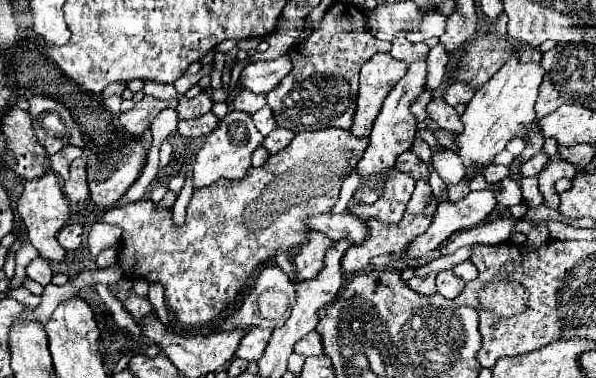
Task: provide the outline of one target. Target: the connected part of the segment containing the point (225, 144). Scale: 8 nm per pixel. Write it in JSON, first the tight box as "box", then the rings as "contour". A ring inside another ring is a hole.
{"box":[193,111,263,189],"contour":[[[231,111],[227,113],[221,121],[219,127],[207,137],[205,145],[201,147],[201,151],[197,153],[197,161],[193,167],[193,189],[201,189],[201,187],[209,187],[215,181],[229,179],[229,181],[239,181],[247,175],[249,167],[251,167],[251,155],[257,147],[261,147],[263,137],[257,131],[251,115],[245,115],[241,111]]]}

